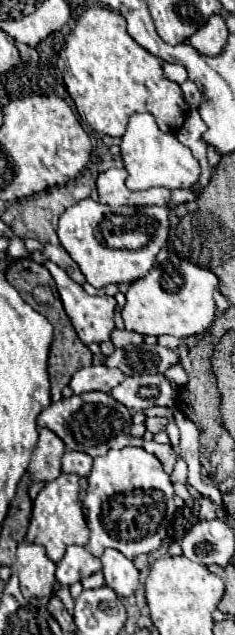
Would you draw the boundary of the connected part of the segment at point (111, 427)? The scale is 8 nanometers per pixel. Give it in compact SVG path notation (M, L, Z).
M92 391L92 393L84 393L84 395L72 395L68 399L60 399L56 403L52 403L50 407L46 407L38 419L36 419L38 427L46 427L50 431L54 431L64 443L68 449L72 451L82 451L82 453L88 453L90 457L98 457L102 455L102 431L104 431L104 443L110 447L110 449L116 449L116 447L126 447L126 445L138 445L138 447L144 447L148 453L154 453L164 471L168 475L172 475L174 471L174 465L178 461L178 455L174 453L174 449L170 445L158 445L156 441L144 441L144 439L132 439L128 435L130 427L132 427L132 417L128 413L126 407L122 407L118 401L112 399L110 393L102 393L102 391Z

